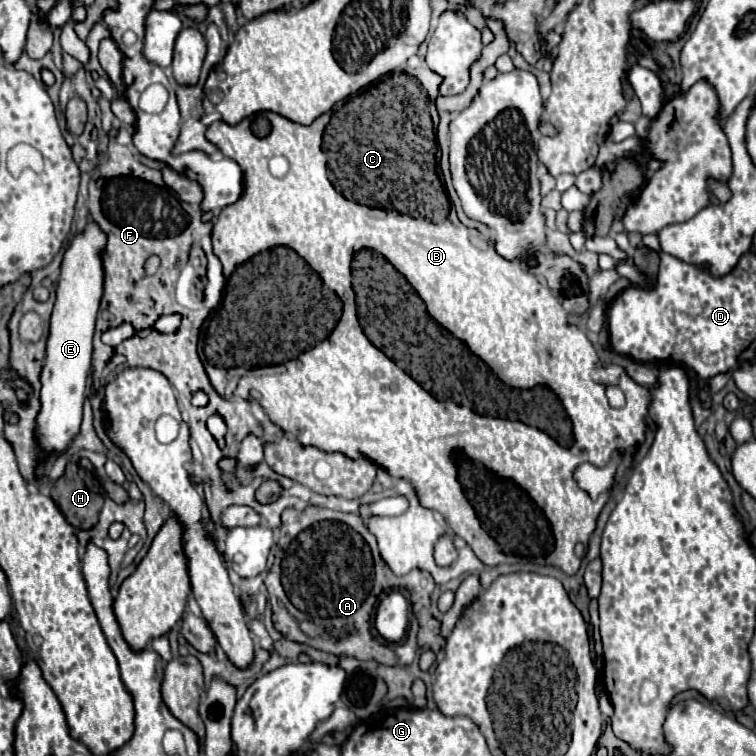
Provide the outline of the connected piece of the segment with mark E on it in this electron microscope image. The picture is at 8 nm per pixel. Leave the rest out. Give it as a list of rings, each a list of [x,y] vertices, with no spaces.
[[[95,222],[77,234],[65,252],[57,286],[57,302],[51,316],[51,334],[47,340],[47,358],[41,372],[41,412],[37,416],[37,438],[41,446],[53,452],[65,452],[81,426],[85,386],[91,368],[93,328],[103,294],[101,250],[105,234]]]

